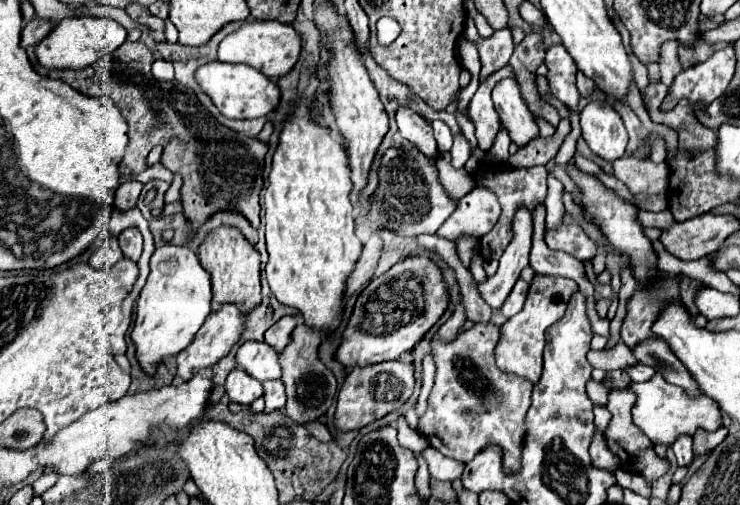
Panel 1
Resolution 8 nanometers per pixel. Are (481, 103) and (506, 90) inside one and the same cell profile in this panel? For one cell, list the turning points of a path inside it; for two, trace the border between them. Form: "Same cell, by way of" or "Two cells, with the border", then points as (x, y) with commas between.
Two cells, with the border (501, 123), (500, 116), (498, 116), (498, 112), (494, 108), (491, 93), (498, 82), (512, 76)

